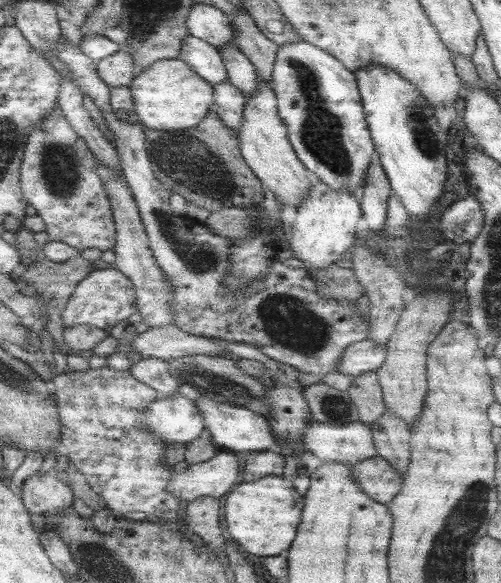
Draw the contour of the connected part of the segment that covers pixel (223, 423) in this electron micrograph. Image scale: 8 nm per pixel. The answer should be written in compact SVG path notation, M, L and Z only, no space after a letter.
M199 399L195 401L199 405L199 411L203 413L203 423L205 431L211 435L211 443L217 449L217 453L261 453L261 451L277 451L277 439L275 433L269 425L269 421L263 415L257 415L253 411L241 409L241 407L231 407L231 405L221 405L213 399Z

